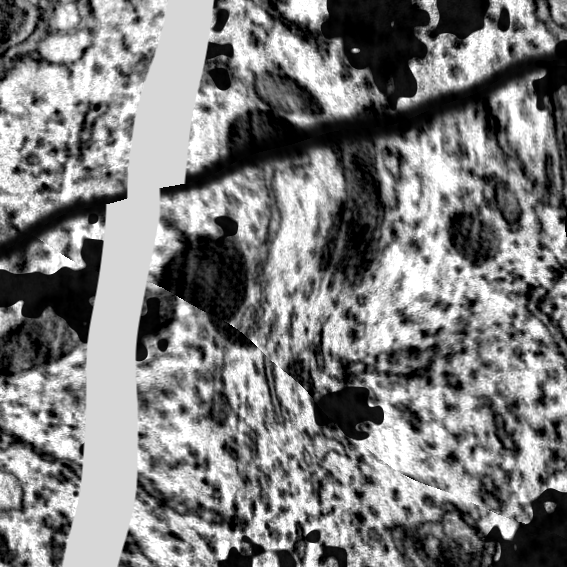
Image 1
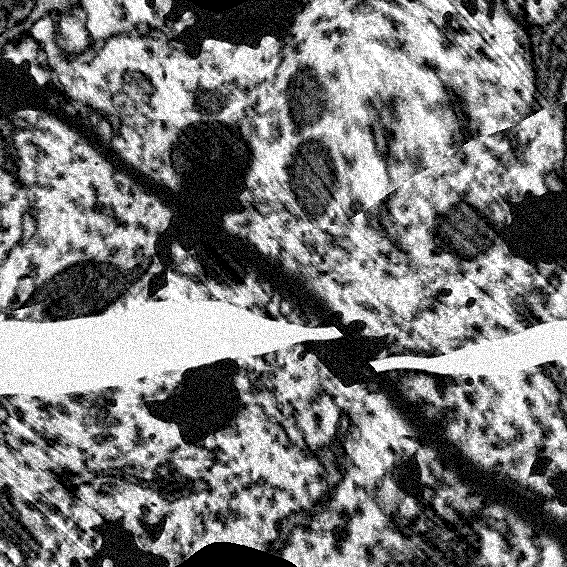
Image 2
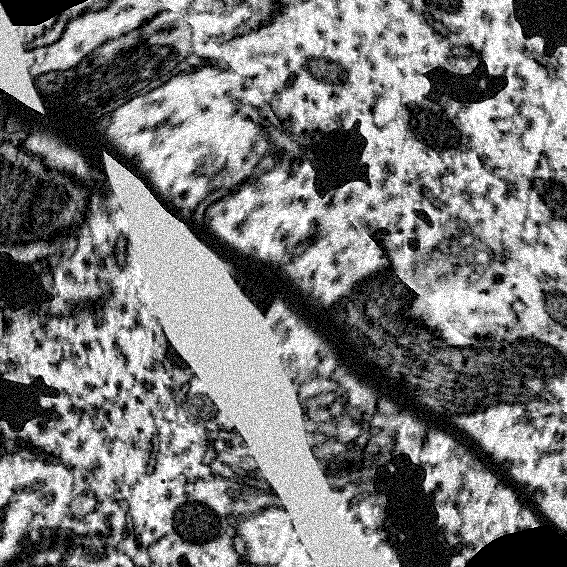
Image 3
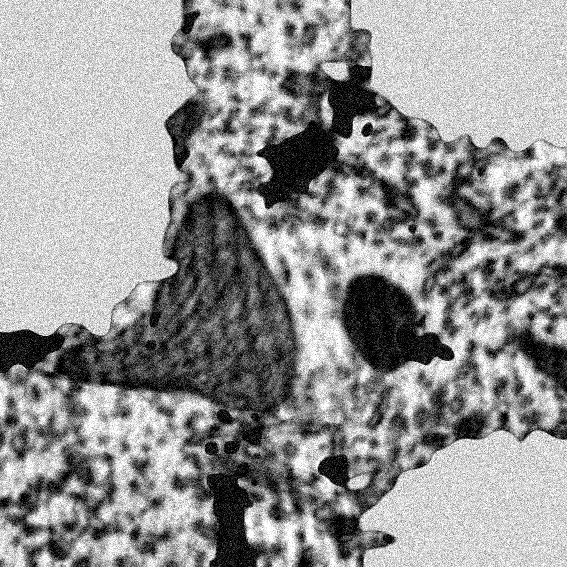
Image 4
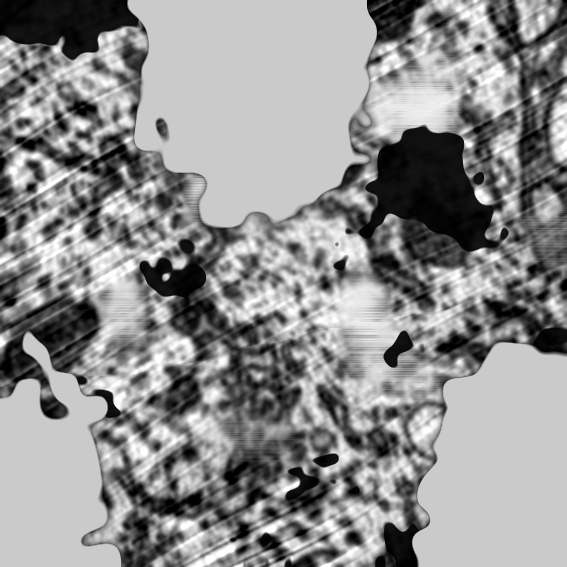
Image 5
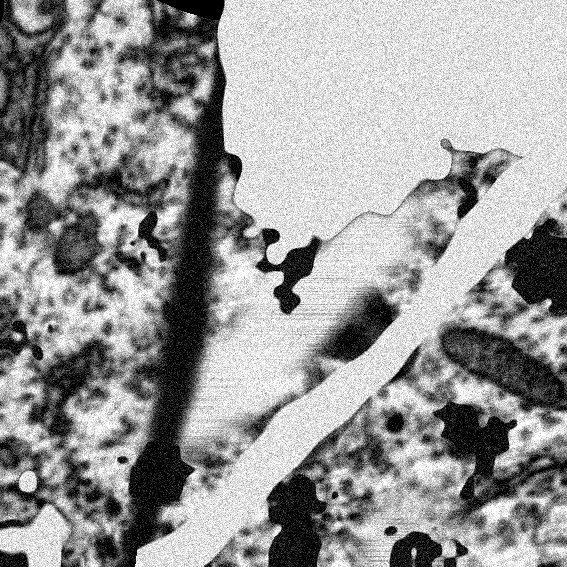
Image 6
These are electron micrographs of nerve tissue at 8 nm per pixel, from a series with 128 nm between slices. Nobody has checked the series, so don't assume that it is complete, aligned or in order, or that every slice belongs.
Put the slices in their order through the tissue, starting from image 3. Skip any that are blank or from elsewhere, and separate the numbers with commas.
3, 4, 6, 1, 2, 5

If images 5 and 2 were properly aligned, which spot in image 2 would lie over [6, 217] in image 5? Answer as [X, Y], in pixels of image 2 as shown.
[13, 194]

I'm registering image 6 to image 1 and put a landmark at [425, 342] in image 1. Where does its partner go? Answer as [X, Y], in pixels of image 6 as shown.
[118, 342]

